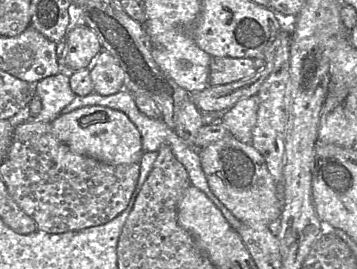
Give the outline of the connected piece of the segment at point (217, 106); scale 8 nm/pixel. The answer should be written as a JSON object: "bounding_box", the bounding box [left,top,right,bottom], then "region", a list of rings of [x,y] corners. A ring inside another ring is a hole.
{"bounding_box":[190,44,274,112],"region":[[[270,44],[262,53],[267,66],[256,70],[255,74],[225,85],[208,85],[200,92],[190,92],[193,104],[201,112],[225,112],[239,100],[256,96],[262,83],[272,71],[274,44]]]}

